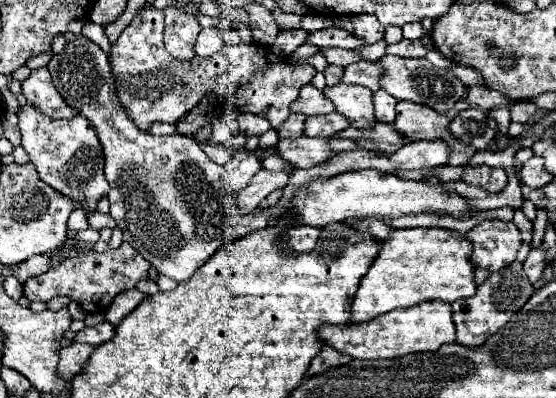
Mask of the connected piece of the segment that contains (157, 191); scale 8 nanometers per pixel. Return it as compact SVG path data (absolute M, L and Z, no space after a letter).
M78 34L66 42L64 50L68 50L68 52L58 52L52 56L47 68L51 73L52 80L54 80L56 90L62 94L62 98L72 108L76 108L82 116L86 116L98 132L98 138L102 142L104 156L106 156L104 174L106 174L106 180L110 184L110 192L108 192L110 216L114 218L116 226L122 230L124 242L128 242L132 248L136 248L160 274L172 278L176 282L188 280L196 272L196 268L200 268L226 242L238 240L250 232L266 228L270 224L270 220L276 220L276 216L290 210L294 195L300 190L301 185L309 181L327 180L340 172L364 170L364 168L376 168L380 172L394 172L400 168L432 168L432 166L446 164L450 160L450 154L452 154L452 148L444 140L410 142L410 144L402 146L400 150L396 150L394 154L372 152L372 150L360 147L342 151L334 157L334 160L320 166L311 169L295 169L284 188L282 198L278 200L278 204L274 204L272 208L264 208L260 212L252 210L252 212L244 214L238 208L238 204L234 206L236 200L234 200L232 192L228 192L228 188L224 188L224 180L222 180L224 166L212 162L194 138L180 136L180 134L150 136L146 132L140 132L140 128L136 128L132 124L132 120L128 120L128 112L124 112L124 108L120 108L120 100L116 100L116 86L112 84L112 68L110 68L108 56L100 50L100 46L96 46L84 34Z

